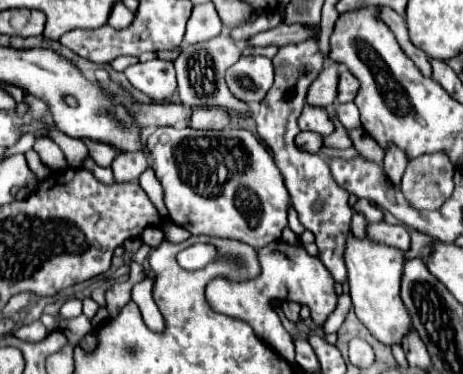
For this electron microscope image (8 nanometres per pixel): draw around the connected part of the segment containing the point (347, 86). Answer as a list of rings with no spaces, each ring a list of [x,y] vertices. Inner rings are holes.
[[[338,66],[338,102],[352,102],[354,94],[358,92],[358,84],[354,76],[346,70],[346,66]]]

